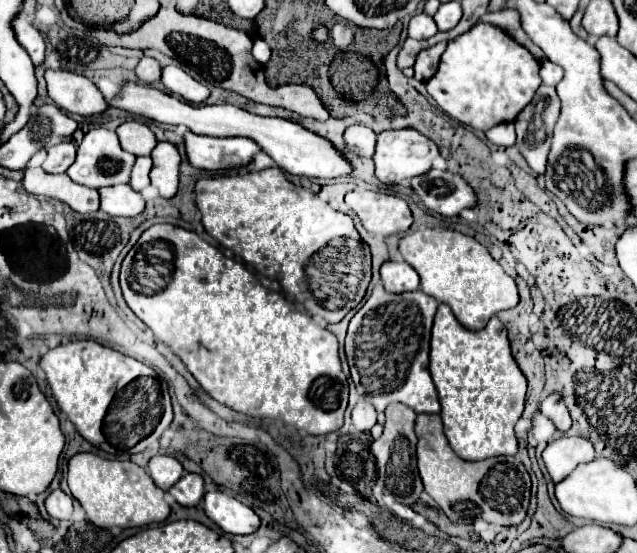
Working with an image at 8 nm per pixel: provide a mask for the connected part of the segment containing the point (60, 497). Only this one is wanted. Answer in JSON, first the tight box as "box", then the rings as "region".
{"box":[46,488,74,520],"region":[[[60,488],[54,490],[48,498],[46,498],[46,512],[52,516],[52,518],[58,518],[58,520],[68,520],[72,516],[72,510],[74,510],[74,498],[64,494]]]}

